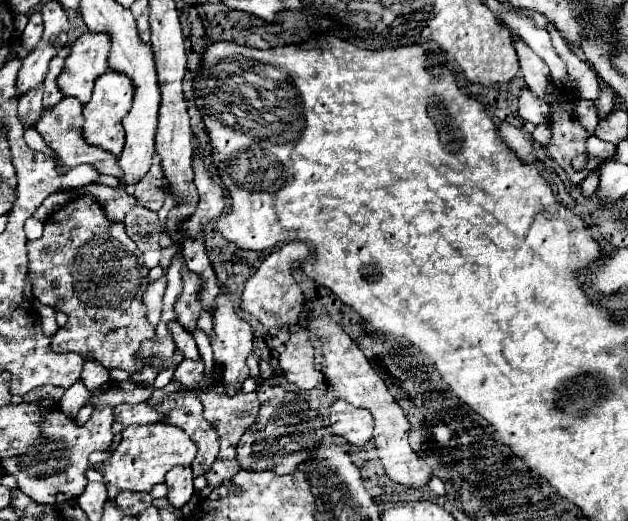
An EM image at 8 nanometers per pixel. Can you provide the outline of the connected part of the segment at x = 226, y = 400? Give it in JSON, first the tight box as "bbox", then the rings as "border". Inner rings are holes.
{"bbox":[194,382,260,482],"border":[[[220,382],[214,384],[214,388],[210,388],[208,392],[194,392],[194,394],[196,394],[196,396],[202,400],[202,404],[204,404],[204,418],[216,428],[216,432],[218,432],[218,436],[220,436],[220,454],[218,454],[216,462],[212,464],[212,468],[216,468],[216,470],[222,468],[222,472],[220,472],[220,482],[230,480],[230,476],[234,476],[234,474],[240,470],[240,466],[238,466],[238,462],[236,462],[236,446],[238,446],[238,440],[242,438],[242,434],[254,424],[254,420],[256,420],[256,416],[258,416],[258,408],[260,408],[258,396],[256,396],[256,392],[252,392],[252,394],[238,392],[236,396],[230,398]]]}

